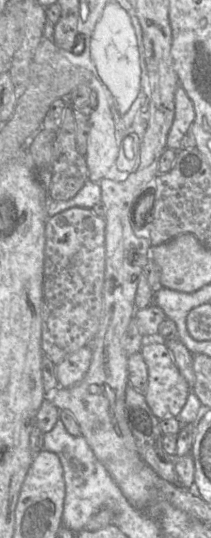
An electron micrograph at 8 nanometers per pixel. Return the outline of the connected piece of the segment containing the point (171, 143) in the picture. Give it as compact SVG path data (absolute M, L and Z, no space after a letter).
M182 87L175 91L175 116L167 136L167 146L174 150L182 149L182 138L190 131L195 119L193 102Z

